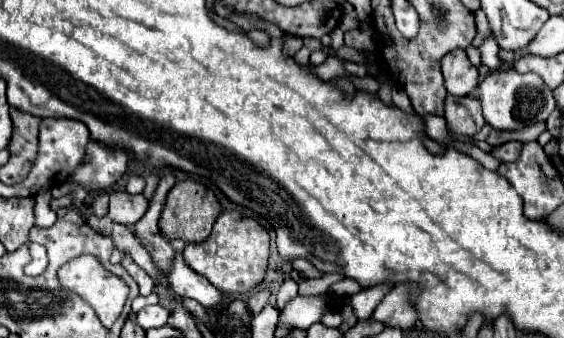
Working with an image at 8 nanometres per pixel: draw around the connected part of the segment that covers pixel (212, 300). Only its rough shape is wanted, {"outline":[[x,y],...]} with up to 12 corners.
{"outline":[[170,263],[168,283],[176,295],[204,307],[220,303],[220,291],[184,263]]}

